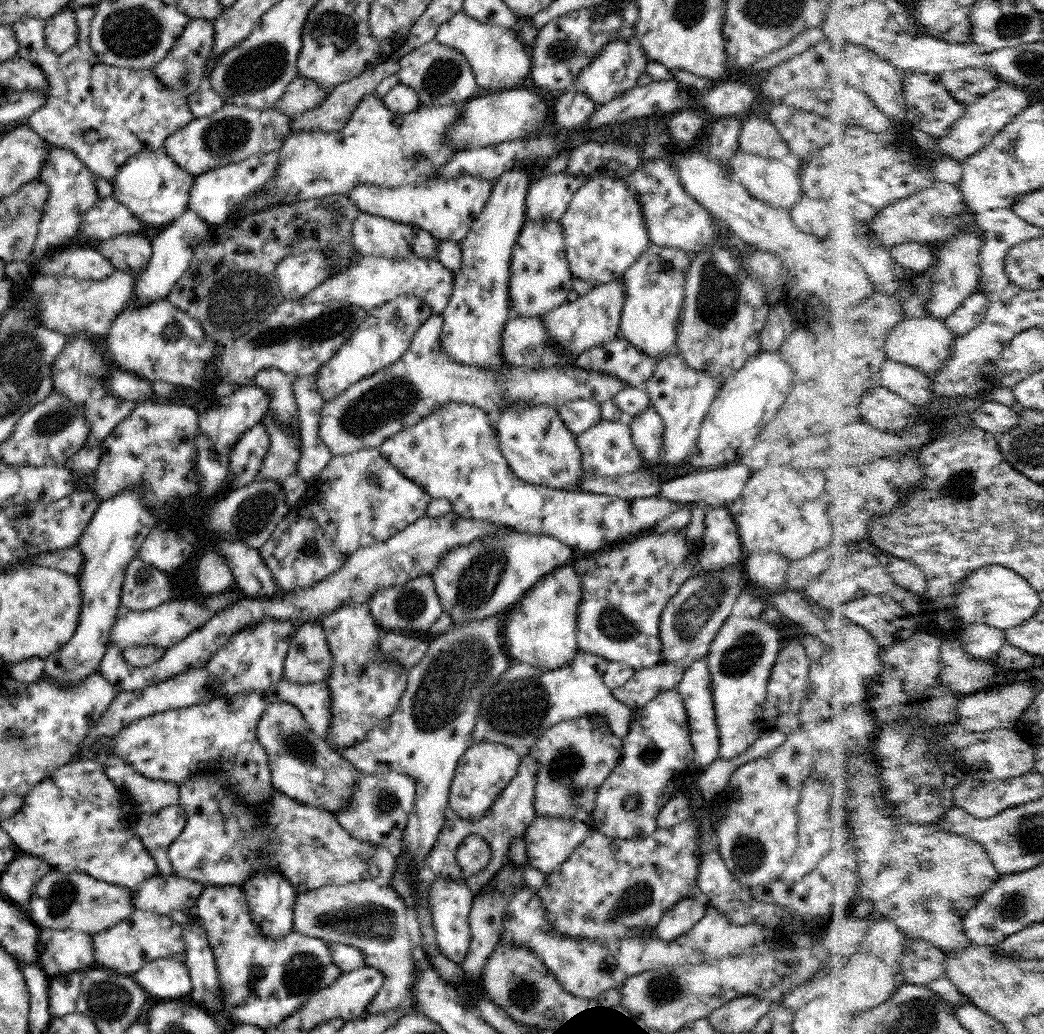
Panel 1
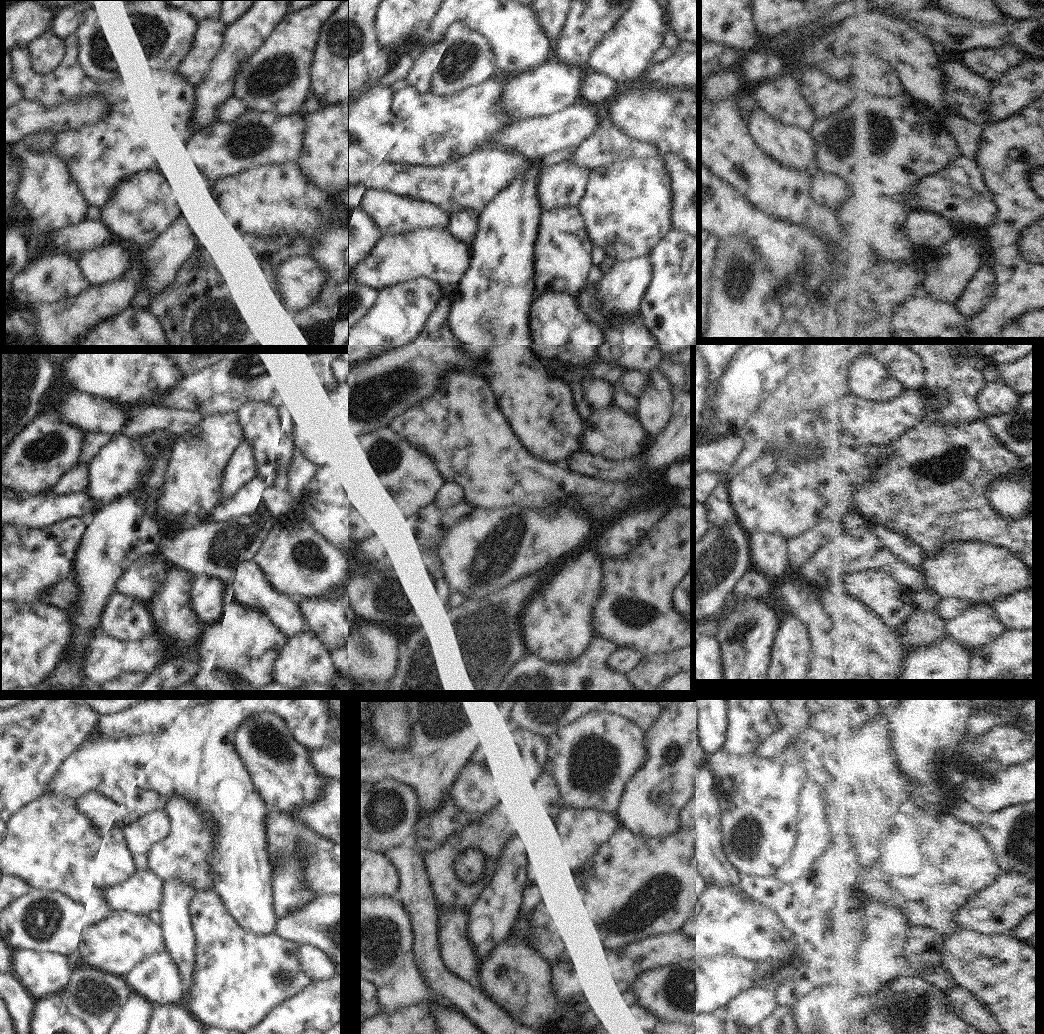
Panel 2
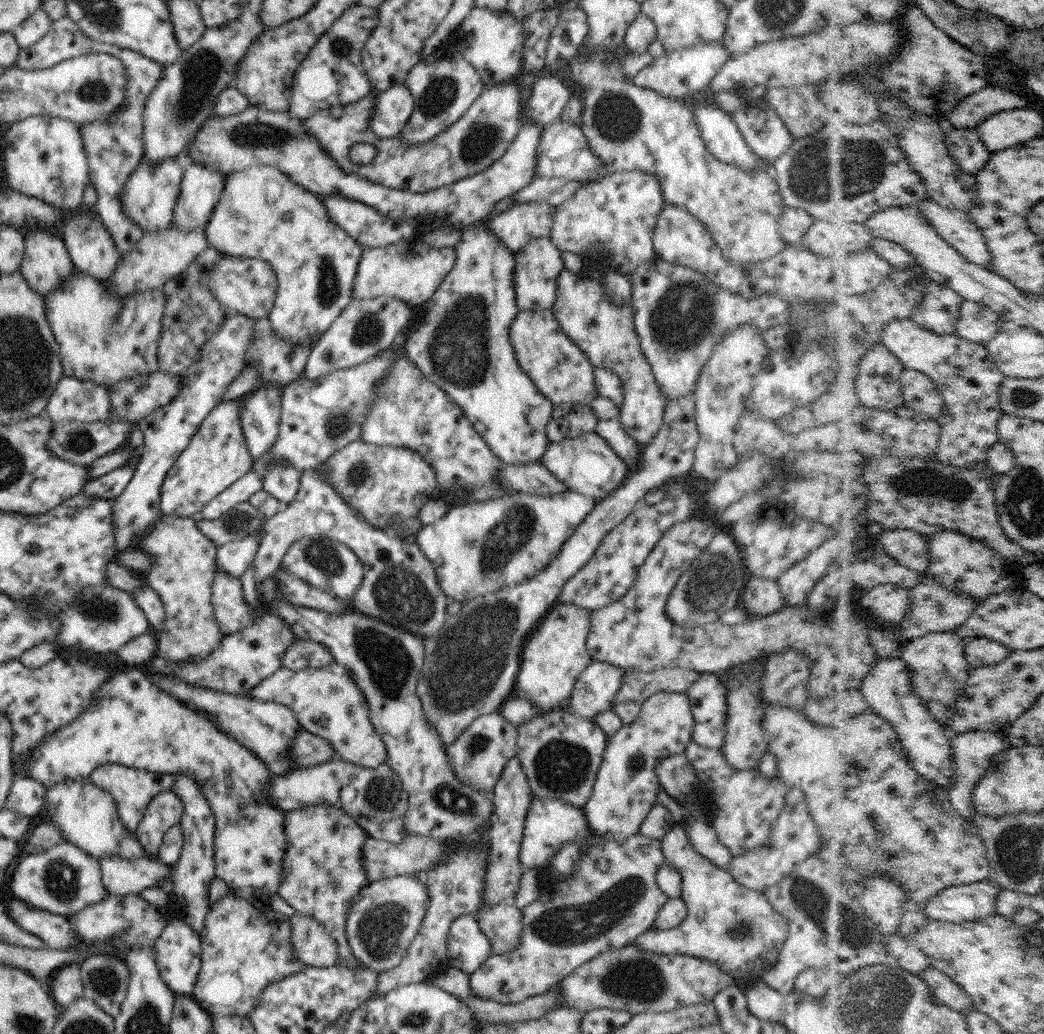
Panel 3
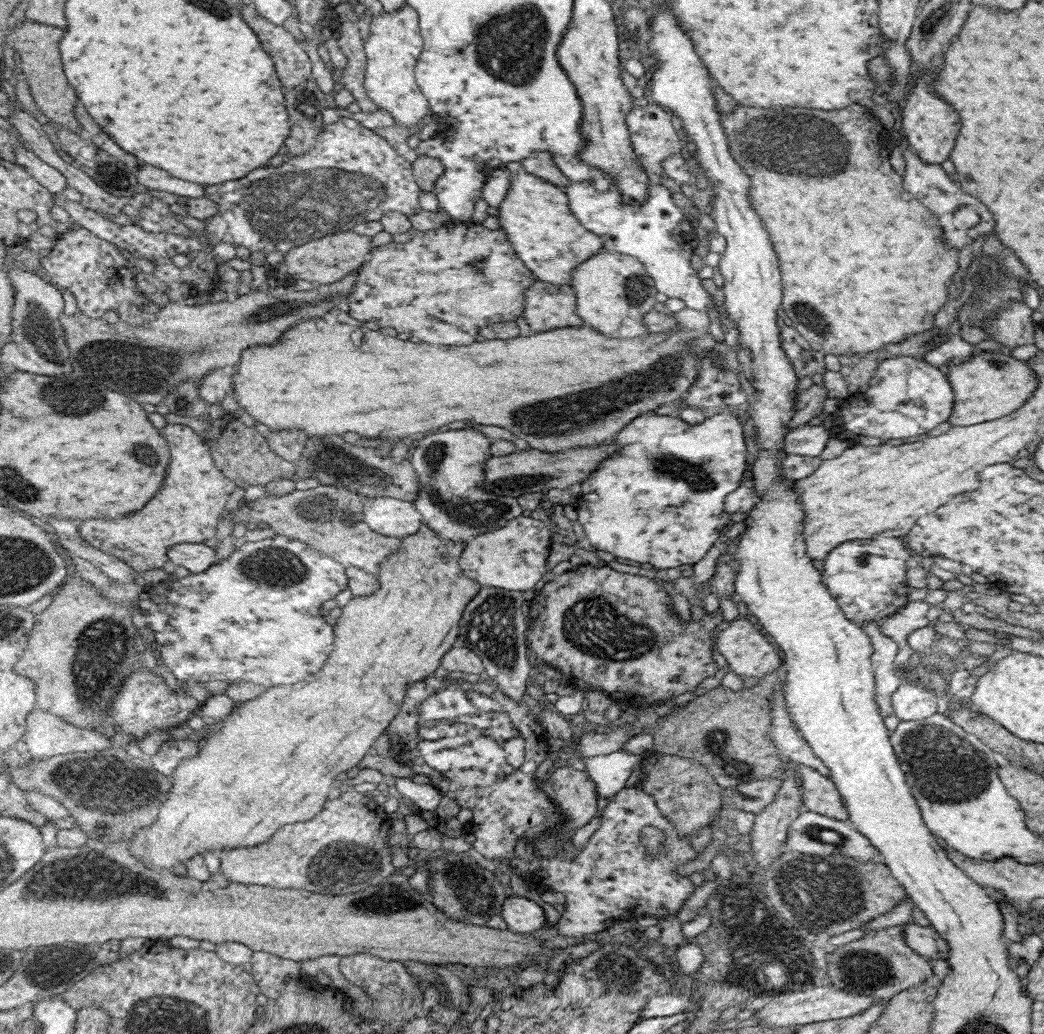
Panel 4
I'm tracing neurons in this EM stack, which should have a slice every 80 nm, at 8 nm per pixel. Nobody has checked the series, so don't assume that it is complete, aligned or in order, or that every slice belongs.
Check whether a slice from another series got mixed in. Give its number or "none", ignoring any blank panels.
4

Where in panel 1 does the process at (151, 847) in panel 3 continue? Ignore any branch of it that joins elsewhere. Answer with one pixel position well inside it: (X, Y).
(158, 831)

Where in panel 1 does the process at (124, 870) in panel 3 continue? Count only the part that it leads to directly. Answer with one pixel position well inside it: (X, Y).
(165, 896)

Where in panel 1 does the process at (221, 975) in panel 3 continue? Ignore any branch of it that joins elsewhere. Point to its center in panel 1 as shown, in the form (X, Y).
(263, 981)

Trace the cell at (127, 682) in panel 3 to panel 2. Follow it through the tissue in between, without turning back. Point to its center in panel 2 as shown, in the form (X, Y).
(191, 753)

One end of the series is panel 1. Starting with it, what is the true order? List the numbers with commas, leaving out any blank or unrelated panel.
1, 2, 3

